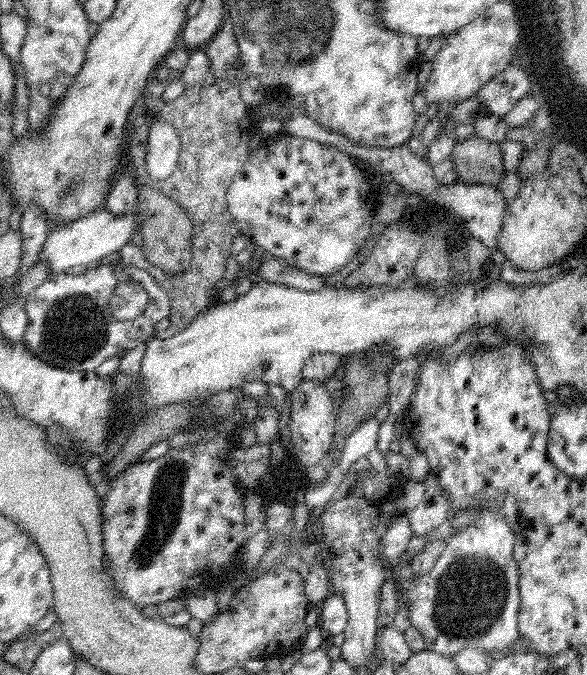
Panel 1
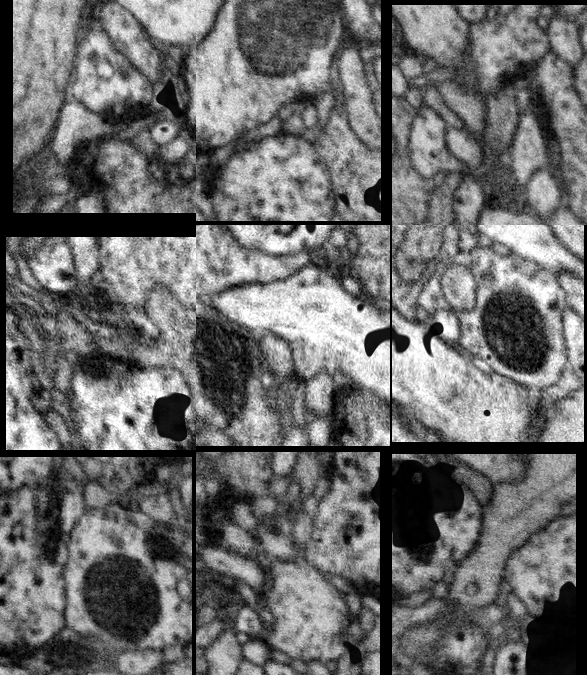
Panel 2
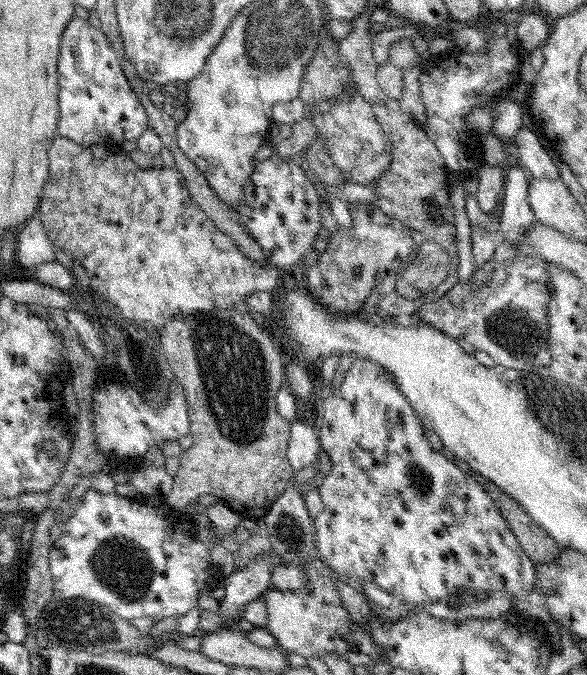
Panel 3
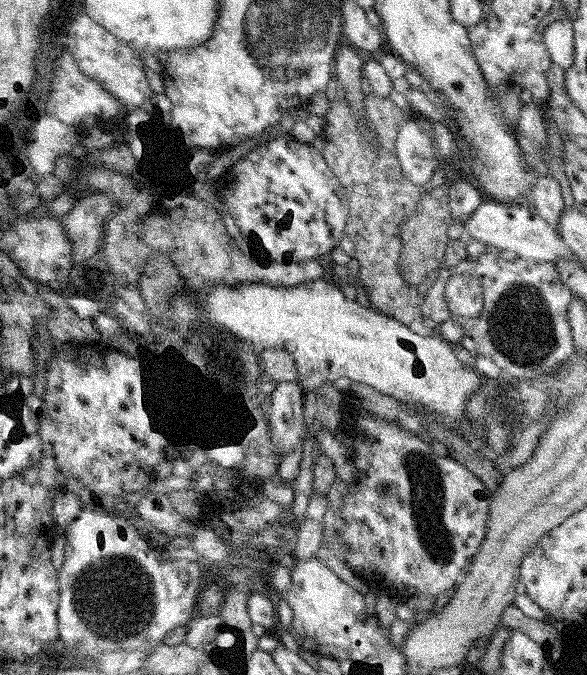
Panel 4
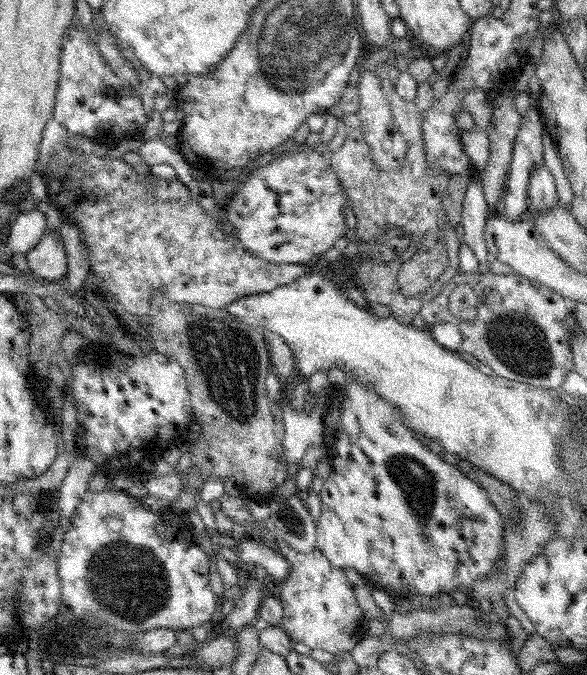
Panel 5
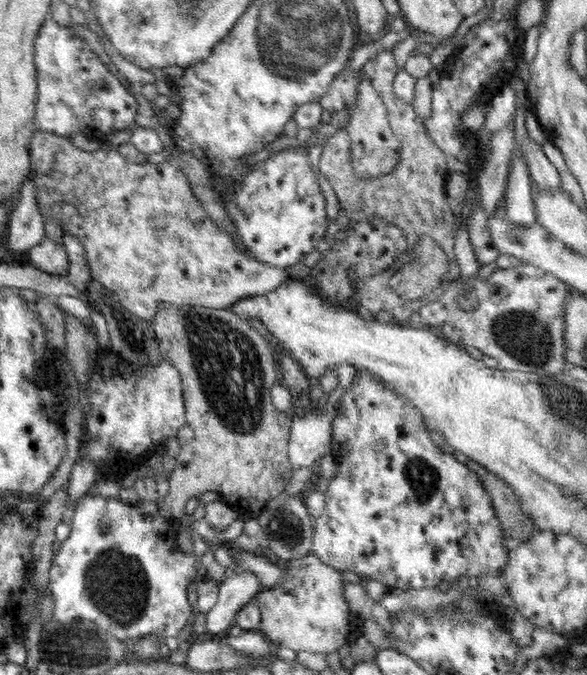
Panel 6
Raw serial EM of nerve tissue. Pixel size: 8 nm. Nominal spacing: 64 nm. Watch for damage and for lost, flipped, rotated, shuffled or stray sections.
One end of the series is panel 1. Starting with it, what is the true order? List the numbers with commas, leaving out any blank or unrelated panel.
1, 4, 2, 5, 6, 3

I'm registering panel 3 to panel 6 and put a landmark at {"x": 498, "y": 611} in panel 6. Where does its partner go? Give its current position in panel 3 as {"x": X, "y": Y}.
{"x": 527, "y": 626}

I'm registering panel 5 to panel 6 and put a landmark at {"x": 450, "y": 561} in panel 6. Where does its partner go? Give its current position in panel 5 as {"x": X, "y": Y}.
{"x": 456, "y": 570}

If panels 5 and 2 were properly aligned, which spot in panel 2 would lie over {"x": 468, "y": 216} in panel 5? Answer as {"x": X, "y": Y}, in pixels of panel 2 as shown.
{"x": 465, "y": 212}

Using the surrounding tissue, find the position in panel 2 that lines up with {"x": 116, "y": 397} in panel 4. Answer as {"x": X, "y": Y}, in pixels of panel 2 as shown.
{"x": 127, "y": 408}

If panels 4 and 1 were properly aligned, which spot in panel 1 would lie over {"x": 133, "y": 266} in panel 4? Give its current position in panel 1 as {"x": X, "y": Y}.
{"x": 452, "y": 269}

